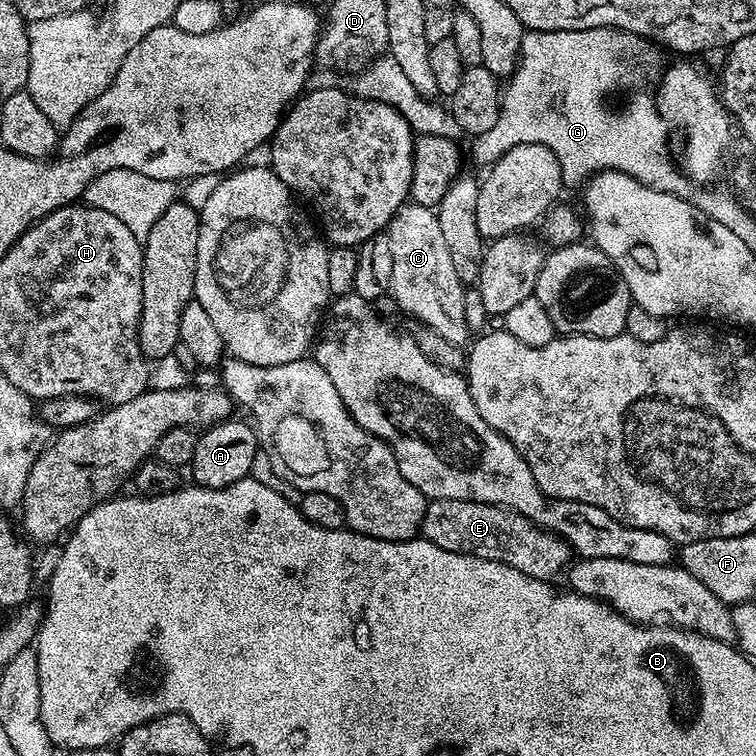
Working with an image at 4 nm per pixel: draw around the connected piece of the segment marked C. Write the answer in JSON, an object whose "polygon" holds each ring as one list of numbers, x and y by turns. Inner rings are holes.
{"polygon":[[404,203,394,214,389,222,386,235,390,242,390,254,394,254,394,274,392,275,391,299,396,299,396,304,408,316,413,316,417,325,438,330,446,342,454,342,461,346,467,345,470,333,466,324,463,296,466,286,461,283,458,274,454,271,454,262,450,259,450,249,446,246,442,229,438,227,438,218,433,209,414,204]]}

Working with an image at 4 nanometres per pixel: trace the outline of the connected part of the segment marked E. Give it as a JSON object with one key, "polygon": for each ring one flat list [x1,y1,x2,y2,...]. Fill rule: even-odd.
{"polygon":[[429,500,420,532,423,539,434,542,434,546,442,546,442,550,502,562,535,580,551,581,556,578,552,576,558,575,560,571,563,573,574,556,571,546,562,537,530,523,522,514,510,508,499,508,497,504,483,504,469,500]]}

